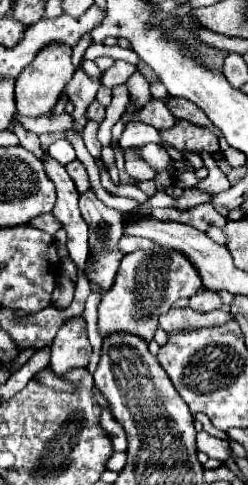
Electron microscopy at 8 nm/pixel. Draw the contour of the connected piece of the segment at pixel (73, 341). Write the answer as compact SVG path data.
M73 316L59 328L51 346L53 372L67 372L69 368L85 368L91 358L91 344L85 332L85 318Z

